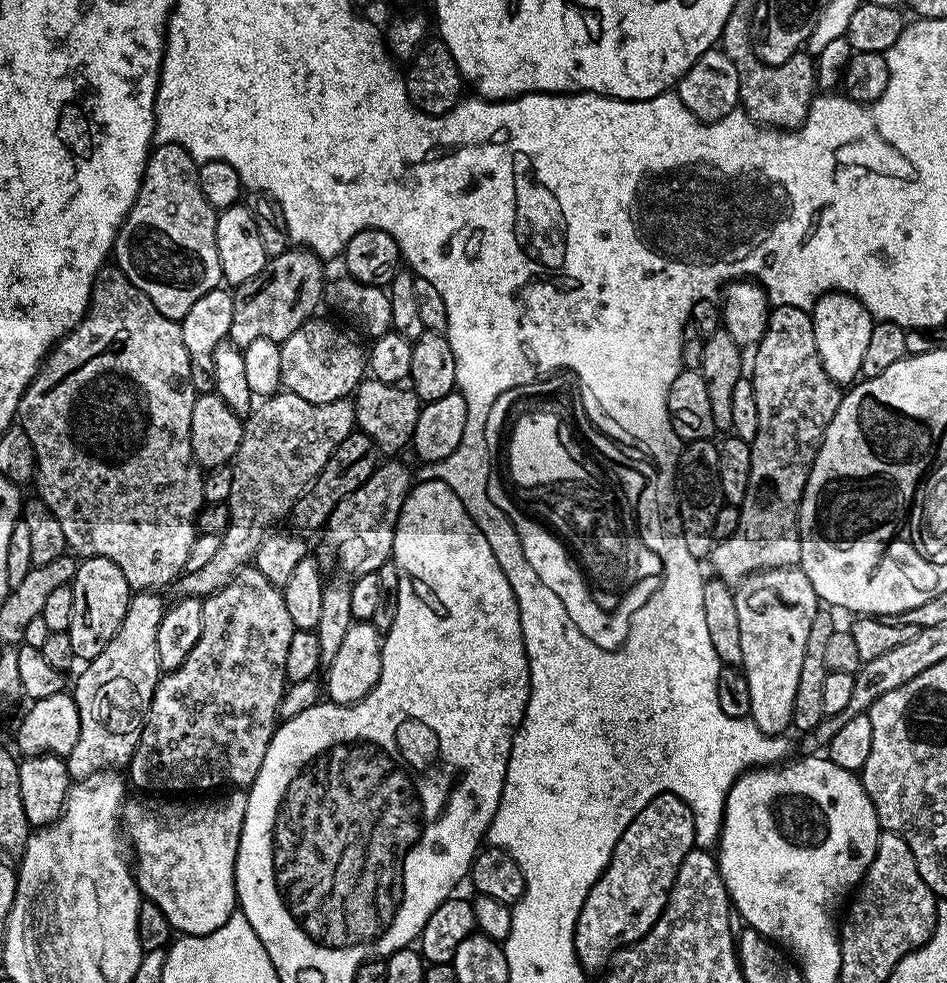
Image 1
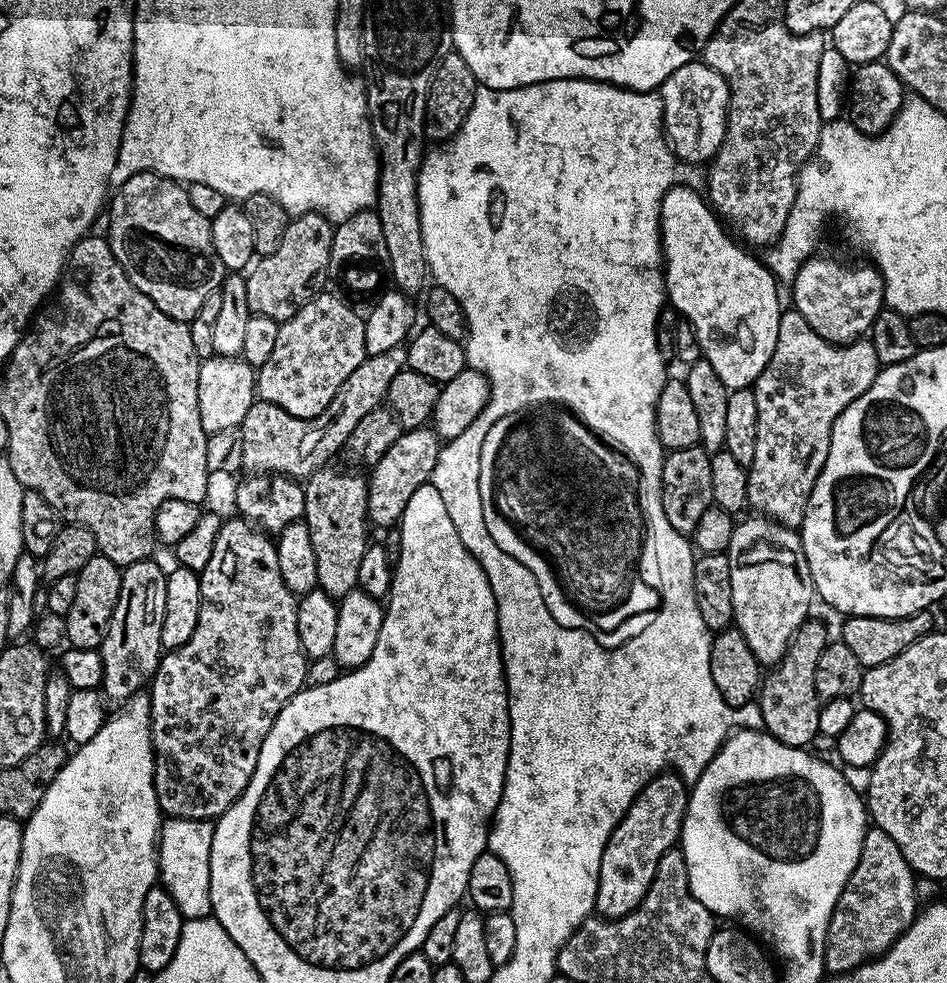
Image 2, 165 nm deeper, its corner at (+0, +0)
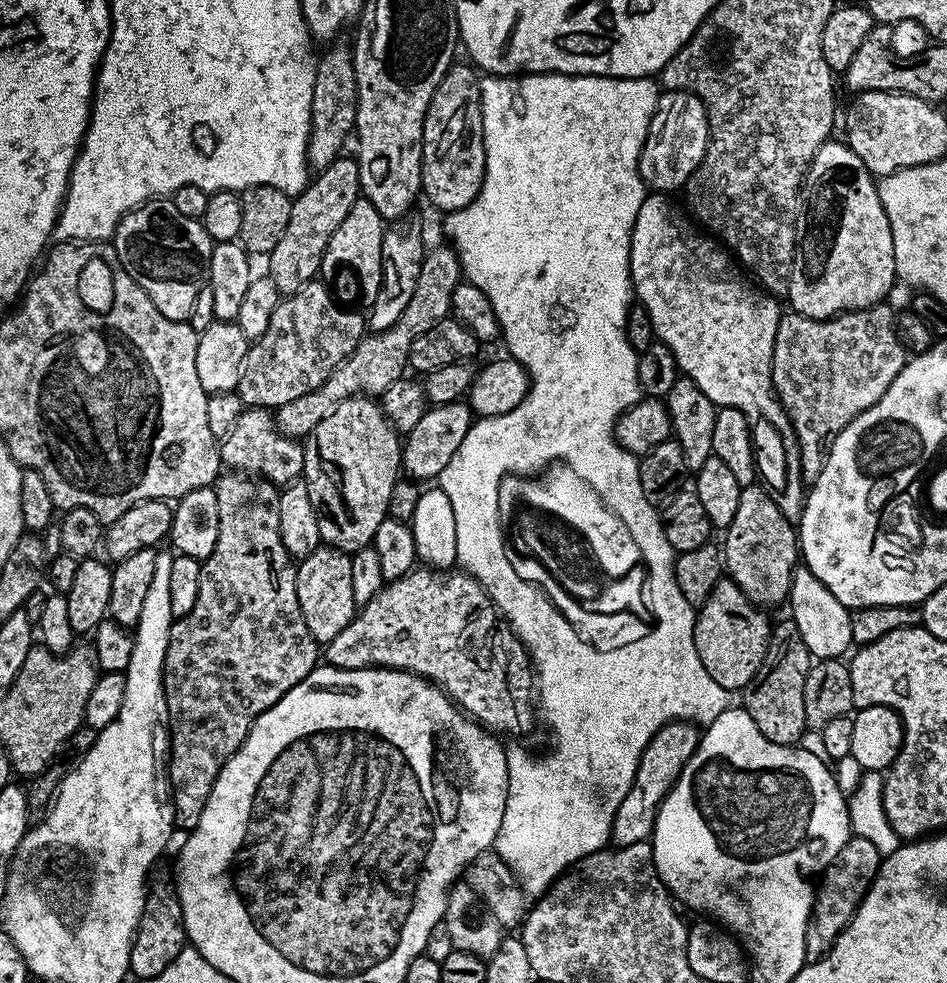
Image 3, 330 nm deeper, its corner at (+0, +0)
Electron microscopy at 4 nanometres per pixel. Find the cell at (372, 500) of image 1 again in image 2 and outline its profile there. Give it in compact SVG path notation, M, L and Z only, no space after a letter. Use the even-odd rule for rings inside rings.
M431 427L410 428L401 431L398 442L394 442L394 446L382 454L377 464L371 465L372 476L367 477L368 519L375 527L377 524L378 529L385 530L399 525L406 510L406 502L410 502L414 490L431 481L441 447L442 441Z

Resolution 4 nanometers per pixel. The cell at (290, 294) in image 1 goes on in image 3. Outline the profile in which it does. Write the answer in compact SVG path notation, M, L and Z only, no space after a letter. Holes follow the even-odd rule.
M341 154L336 157L334 162L330 162L330 166L319 169L315 173L314 179L300 191L299 196L293 199L290 222L286 222L286 230L283 232L278 246L274 246L274 250L266 257L266 263L268 263L266 274L274 282L281 297L292 296L296 291L302 290L308 283L317 279L326 246L330 242L330 238L334 238L334 230L338 230L338 226L342 226L342 218L346 218L346 214L350 214L350 206L354 206L354 202L361 199L361 196L360 171L355 159L351 155Z

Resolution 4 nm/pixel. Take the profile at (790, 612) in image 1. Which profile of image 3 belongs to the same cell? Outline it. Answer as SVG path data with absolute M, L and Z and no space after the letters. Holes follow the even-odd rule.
M767 487L741 488L734 522L723 533L722 564L727 575L757 606L780 604L789 599L792 575L798 567L798 532L774 506Z

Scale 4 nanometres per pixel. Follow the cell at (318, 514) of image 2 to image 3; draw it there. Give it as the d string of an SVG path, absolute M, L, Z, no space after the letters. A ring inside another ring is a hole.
M363 394L351 396L338 402L318 426L308 433L303 441L304 474L302 483L306 486L310 506L314 506L318 518L318 534L327 547L349 554L369 547L378 534L378 526L389 519L390 490L402 476L402 440L392 429L384 411L373 397Z

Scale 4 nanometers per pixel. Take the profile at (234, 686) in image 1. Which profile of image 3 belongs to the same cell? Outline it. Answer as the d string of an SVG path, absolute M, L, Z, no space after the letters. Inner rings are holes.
M248 474L228 475L232 476L221 475L214 485L218 500L218 538L213 553L200 565L198 602L194 602L190 614L173 619L170 646L166 646L164 697L170 737L166 780L170 788L172 784L170 812L175 827L177 824L185 830L198 826L222 766L240 749L252 723L318 667L318 645L310 630L306 630L298 606L297 565L286 546L282 546L282 534L278 534L280 492L277 485Z

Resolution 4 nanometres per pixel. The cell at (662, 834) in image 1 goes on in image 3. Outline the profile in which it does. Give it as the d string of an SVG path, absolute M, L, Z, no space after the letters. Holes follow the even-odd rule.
M671 720L656 731L654 738L650 738L646 750L642 750L642 758L638 762L634 782L614 814L610 837L613 845L629 848L632 844L645 843L651 837L658 810L668 791L678 782L686 762L700 745L701 735L701 729L697 725L686 720Z

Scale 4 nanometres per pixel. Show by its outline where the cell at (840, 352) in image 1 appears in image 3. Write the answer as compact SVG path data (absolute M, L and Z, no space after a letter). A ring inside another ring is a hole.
M829 138L825 140L824 145L818 150L818 154L814 154L812 163L808 165L808 173L804 175L804 182L800 186L800 203L796 213L796 249L792 251L792 269L790 270L790 278L788 279L788 295L786 297L787 303L792 303L791 311L798 316L805 316L811 320L831 320L832 317L840 315L841 312L856 312L859 308L872 308L875 304L881 303L885 299L884 295L892 288L892 283L897 283L898 277L896 275L896 259L894 258L894 238L890 230L890 222L886 218L886 210L880 201L880 189L877 181L872 175L872 171L862 162L862 158L858 158L858 154L854 154L852 149L848 147L847 143L836 141L836 138Z

